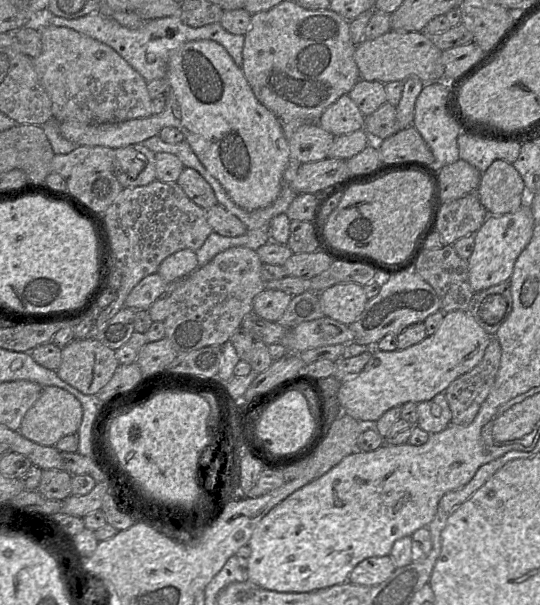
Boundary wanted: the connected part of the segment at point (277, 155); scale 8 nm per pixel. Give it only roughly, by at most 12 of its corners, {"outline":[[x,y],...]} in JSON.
{"outline":[[212,40],[170,53],[160,114],[62,121],[118,149],[175,127],[237,206],[281,192],[282,122]]}

